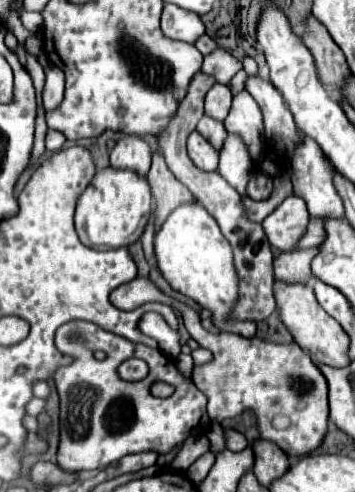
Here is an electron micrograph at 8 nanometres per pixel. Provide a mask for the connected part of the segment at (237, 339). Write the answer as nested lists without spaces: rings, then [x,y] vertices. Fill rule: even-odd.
[[[137,276],[131,282],[115,288],[111,292],[111,304],[121,310],[133,310],[147,302],[163,302],[183,316],[183,324],[191,338],[199,346],[213,352],[213,360],[207,364],[193,366],[193,384],[207,396],[207,414],[211,422],[223,422],[235,418],[245,410],[253,410],[257,416],[257,428],[261,440],[277,442],[277,446],[287,456],[307,456],[315,452],[327,436],[327,382],[321,370],[311,362],[311,358],[295,343],[275,344],[261,340],[257,336],[243,338],[231,332],[211,334],[201,328],[199,312],[191,306],[163,294],[149,278]],[[281,418],[287,418],[285,424]]]

